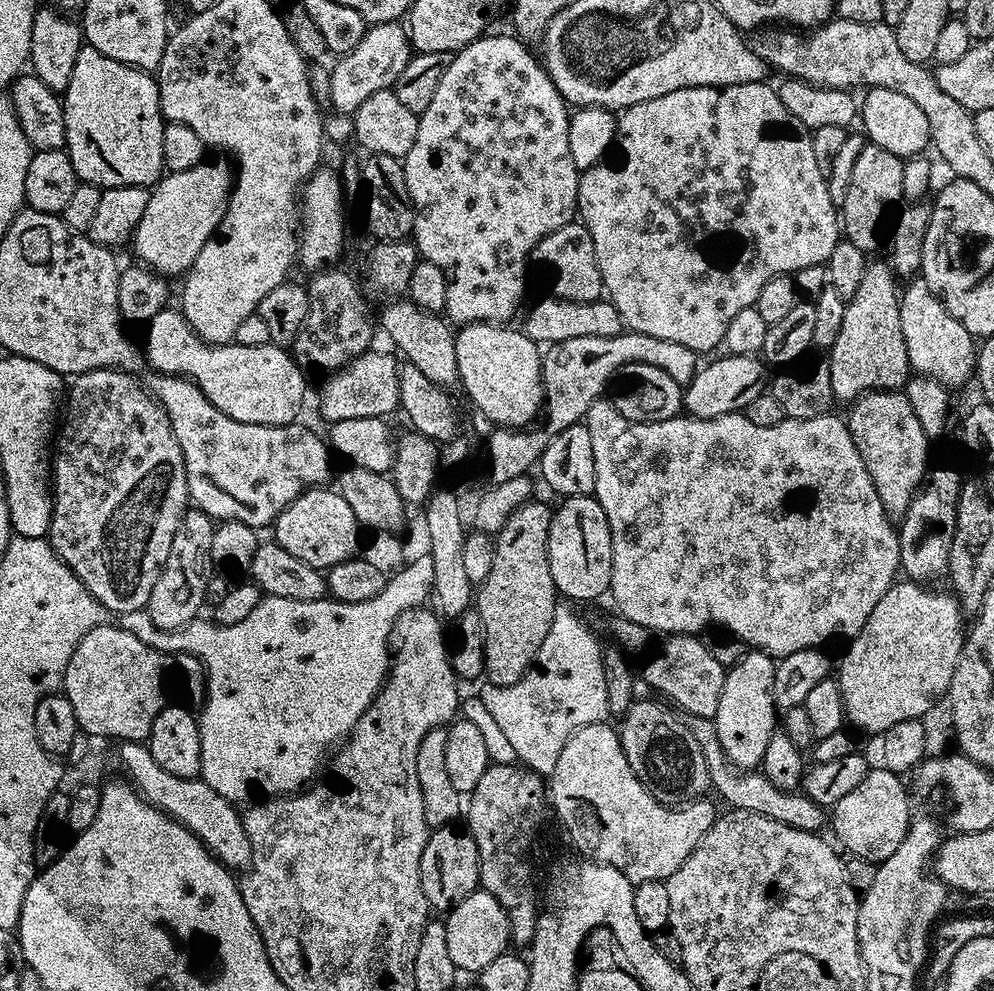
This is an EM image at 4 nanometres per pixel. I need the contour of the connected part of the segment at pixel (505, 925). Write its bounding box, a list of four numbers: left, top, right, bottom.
[444,890,512,974]

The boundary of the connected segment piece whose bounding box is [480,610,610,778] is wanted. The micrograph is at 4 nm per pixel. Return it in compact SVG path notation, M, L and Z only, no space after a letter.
M557 610L550 634L538 646L534 662L510 686L485 683L480 692L484 712L496 723L517 761L532 772L551 777L562 746L582 726L603 724L609 719L602 644L580 616Z

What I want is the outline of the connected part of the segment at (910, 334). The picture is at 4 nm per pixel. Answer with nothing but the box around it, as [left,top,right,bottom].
[900,278,978,390]

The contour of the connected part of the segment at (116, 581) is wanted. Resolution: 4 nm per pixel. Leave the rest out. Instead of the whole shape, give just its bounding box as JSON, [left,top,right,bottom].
[47,368,190,614]

